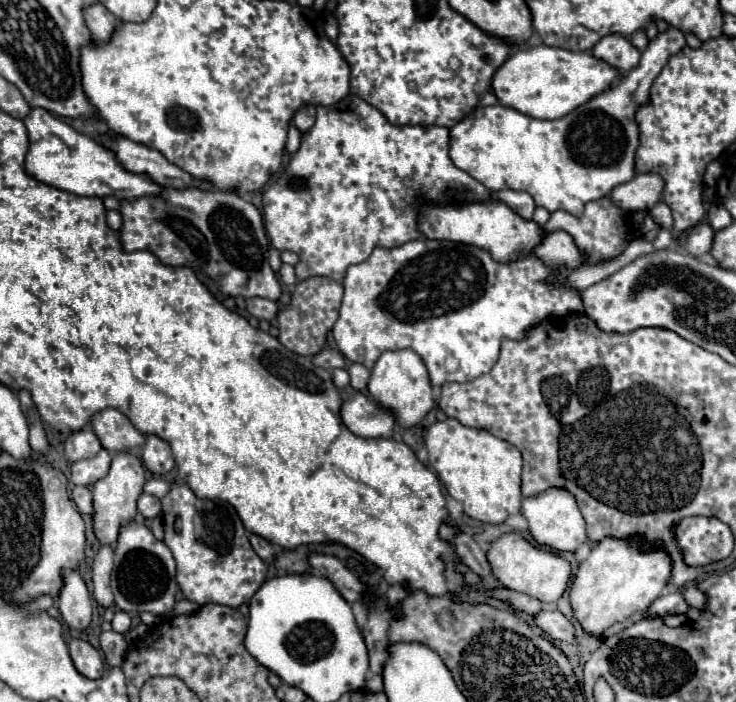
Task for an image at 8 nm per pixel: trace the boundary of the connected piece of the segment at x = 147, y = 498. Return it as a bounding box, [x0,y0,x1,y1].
[137,493,161,519]

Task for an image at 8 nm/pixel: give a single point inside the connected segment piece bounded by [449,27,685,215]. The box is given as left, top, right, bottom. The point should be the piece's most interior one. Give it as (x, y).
(562, 164)

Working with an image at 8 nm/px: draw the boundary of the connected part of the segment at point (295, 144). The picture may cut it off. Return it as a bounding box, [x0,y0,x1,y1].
[287,123,301,153]

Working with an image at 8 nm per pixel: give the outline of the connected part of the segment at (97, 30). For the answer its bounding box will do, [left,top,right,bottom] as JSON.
[83,3,121,43]

